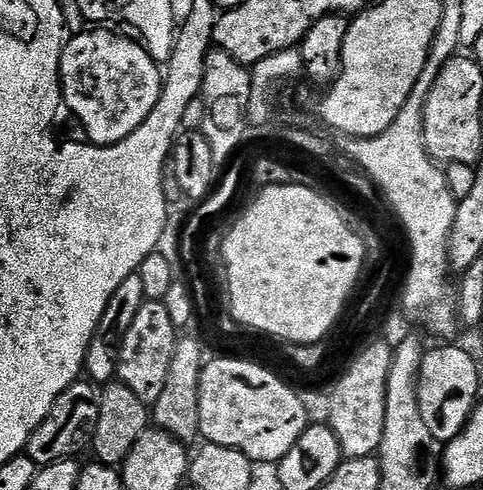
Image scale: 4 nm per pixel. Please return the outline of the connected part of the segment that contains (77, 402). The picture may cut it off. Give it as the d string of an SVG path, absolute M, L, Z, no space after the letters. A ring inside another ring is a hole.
M77 379L50 407L46 419L30 435L26 446L26 455L34 459L37 467L58 463L67 457L79 458L83 449L91 446L96 428L98 427L98 415L100 414L101 390L93 382L87 379Z

